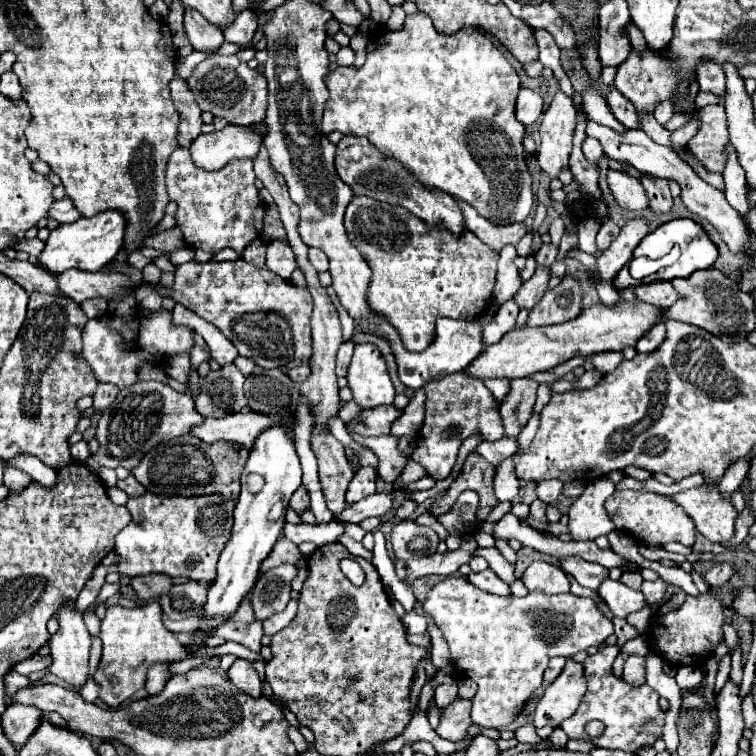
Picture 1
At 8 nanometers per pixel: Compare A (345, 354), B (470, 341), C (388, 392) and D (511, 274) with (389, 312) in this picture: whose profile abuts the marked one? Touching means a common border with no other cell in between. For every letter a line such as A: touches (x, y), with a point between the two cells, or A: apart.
A: apart
B: touches (435, 329)
C: apart
D: touches (495, 277)

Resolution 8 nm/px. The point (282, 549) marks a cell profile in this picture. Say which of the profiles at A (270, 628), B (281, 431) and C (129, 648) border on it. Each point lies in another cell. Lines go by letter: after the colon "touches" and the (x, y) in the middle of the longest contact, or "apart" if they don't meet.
A: apart
B: touches (270, 553)
C: apart

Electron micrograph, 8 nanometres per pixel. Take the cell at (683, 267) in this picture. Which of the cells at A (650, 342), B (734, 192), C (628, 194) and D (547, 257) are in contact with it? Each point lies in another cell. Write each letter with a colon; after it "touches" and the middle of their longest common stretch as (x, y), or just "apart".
A: apart
B: apart
C: apart
D: apart

